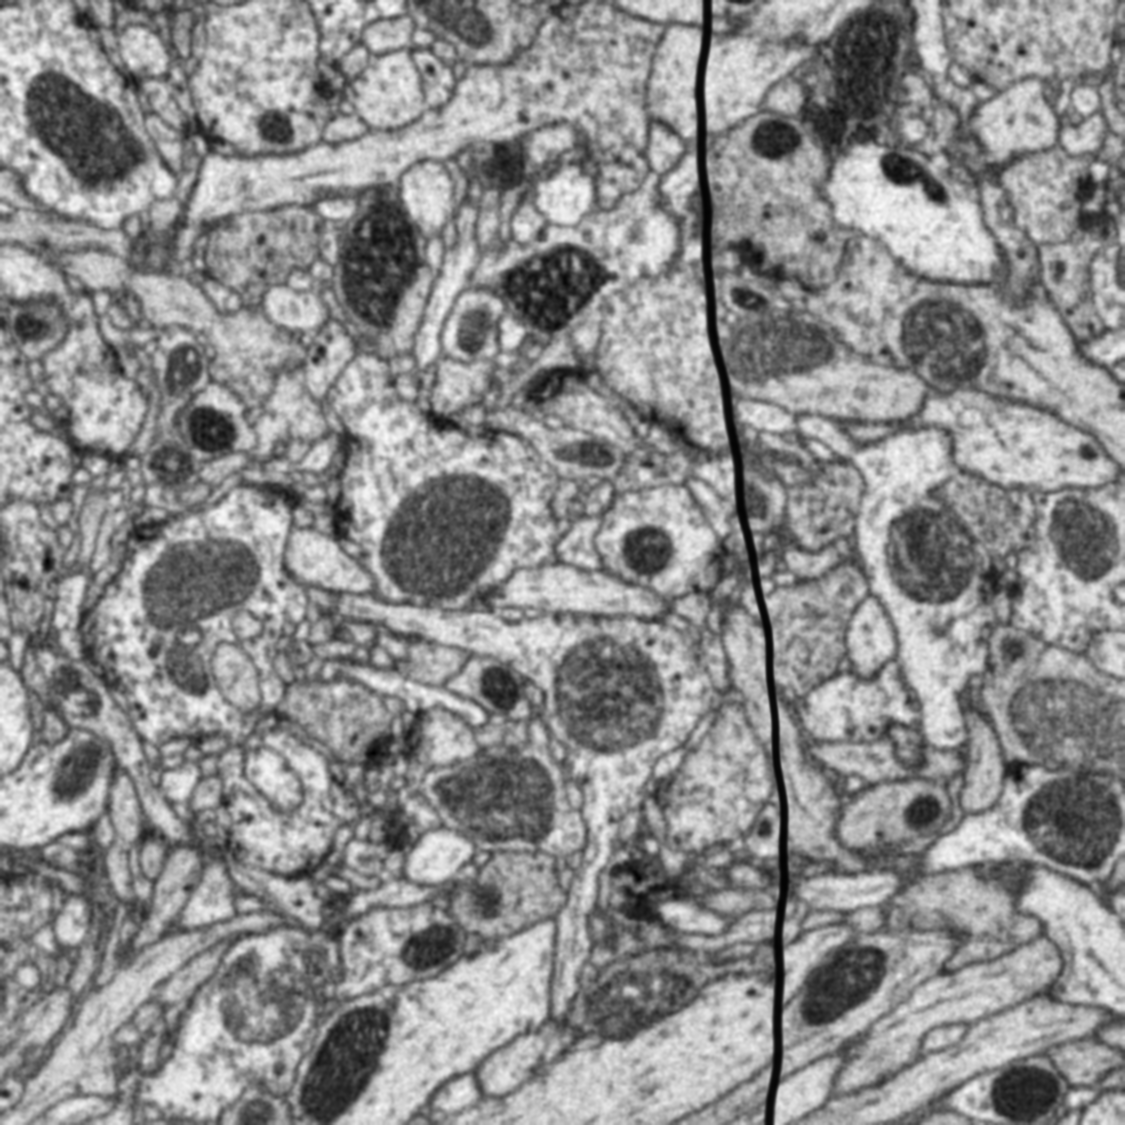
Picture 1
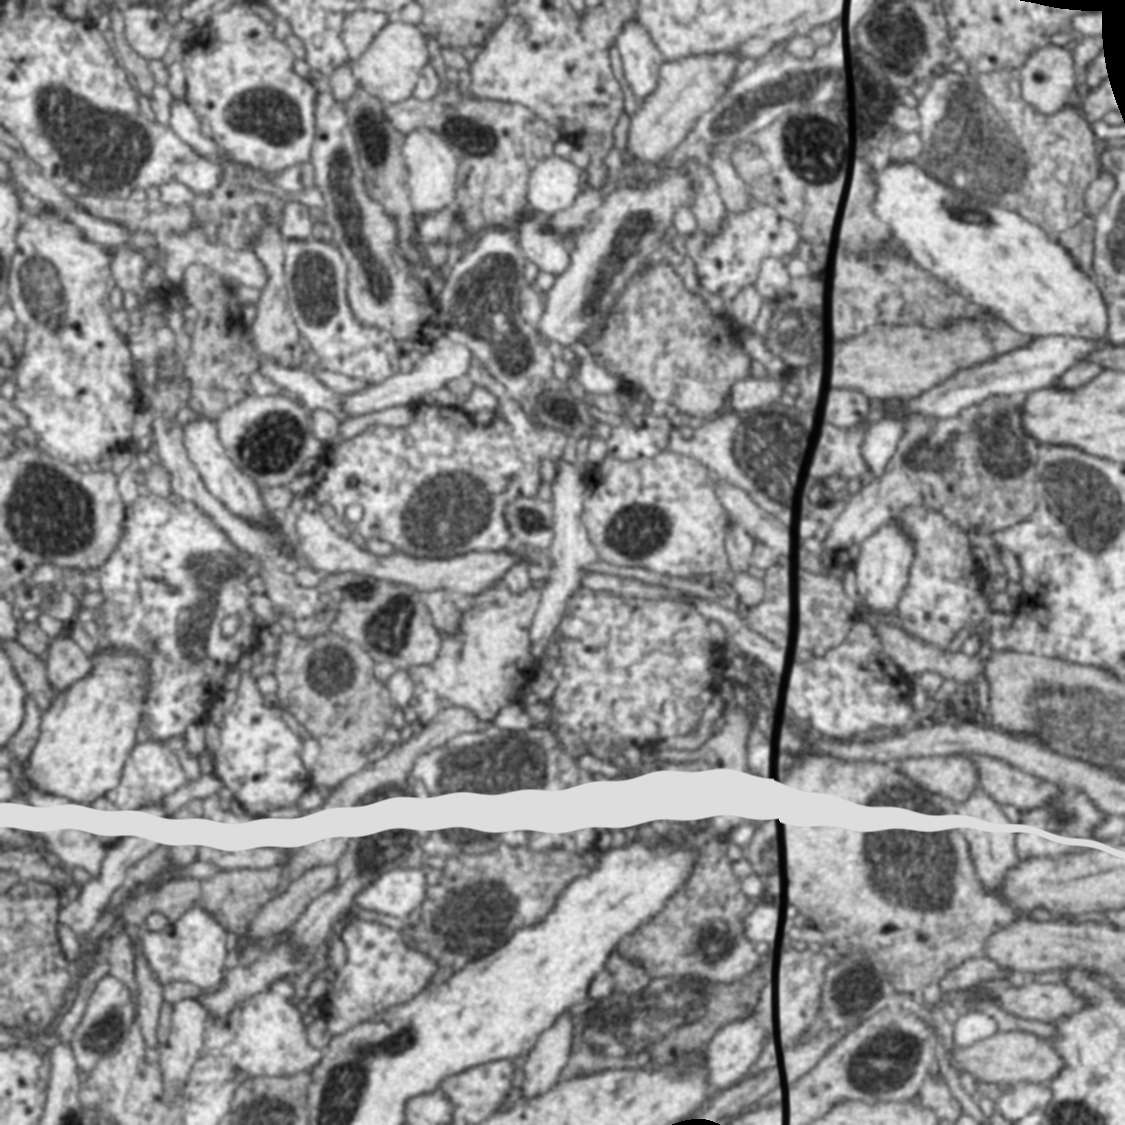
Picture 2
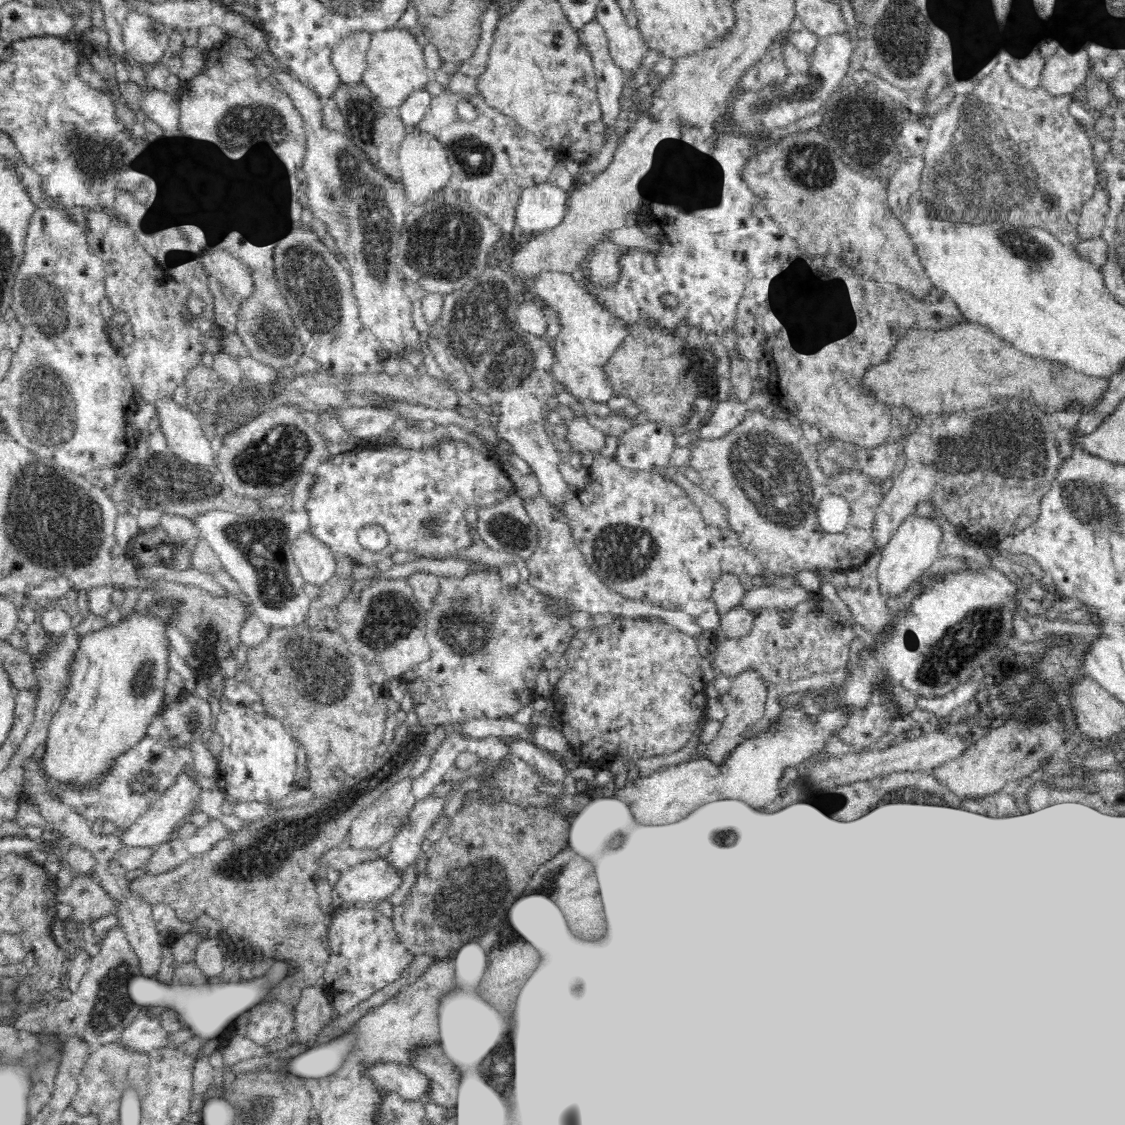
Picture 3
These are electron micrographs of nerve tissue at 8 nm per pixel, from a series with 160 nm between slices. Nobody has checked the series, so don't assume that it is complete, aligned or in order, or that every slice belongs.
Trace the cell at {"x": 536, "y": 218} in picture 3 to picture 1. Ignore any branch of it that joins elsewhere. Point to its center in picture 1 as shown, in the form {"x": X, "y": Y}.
{"x": 566, "y": 197}

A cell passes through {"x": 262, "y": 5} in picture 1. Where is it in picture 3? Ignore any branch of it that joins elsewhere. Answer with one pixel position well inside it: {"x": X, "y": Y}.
{"x": 228, "y": 113}

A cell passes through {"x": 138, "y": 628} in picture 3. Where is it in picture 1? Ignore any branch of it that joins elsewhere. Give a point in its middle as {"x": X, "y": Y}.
{"x": 61, "y": 788}

